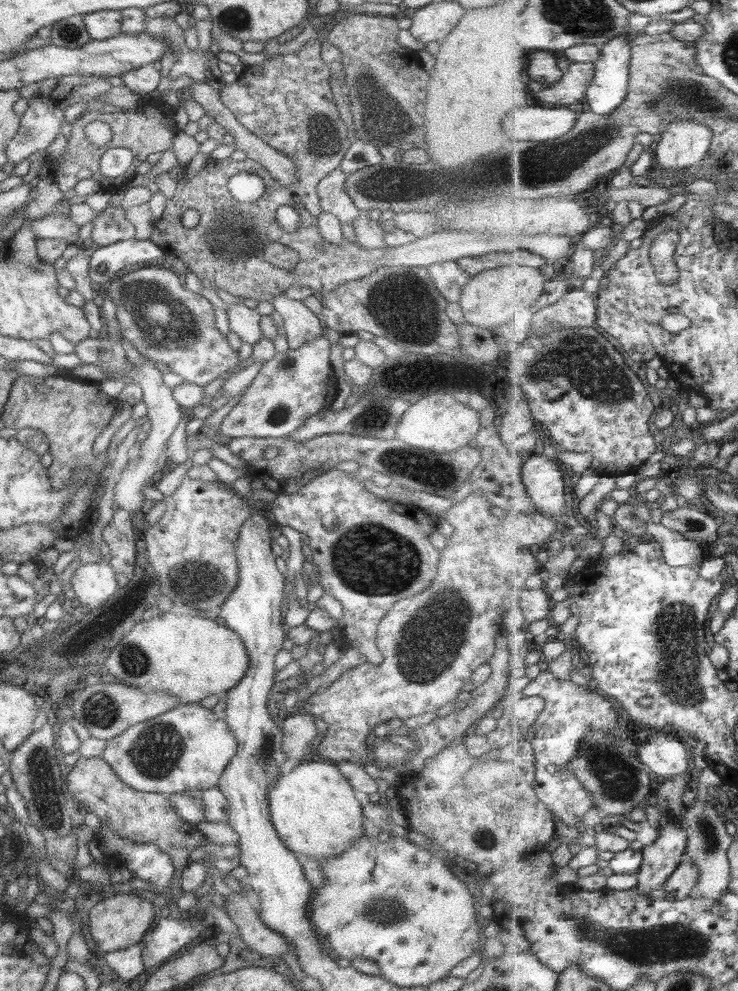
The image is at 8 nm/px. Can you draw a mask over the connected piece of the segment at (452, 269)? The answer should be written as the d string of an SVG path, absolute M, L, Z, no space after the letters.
M455 262L435 263L427 267L428 277L432 285L440 292L446 302L458 302L461 287L469 280L469 276Z

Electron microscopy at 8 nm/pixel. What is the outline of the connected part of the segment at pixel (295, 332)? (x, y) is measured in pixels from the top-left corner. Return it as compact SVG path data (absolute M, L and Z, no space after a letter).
M282 294L273 298L270 304L282 318L281 335L286 338L287 352L322 336L318 316L311 313L301 301L291 300Z

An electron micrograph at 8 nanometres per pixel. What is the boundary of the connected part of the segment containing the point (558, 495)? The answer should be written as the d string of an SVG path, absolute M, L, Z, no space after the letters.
M534 452L526 456L523 466L523 483L529 498L537 510L547 518L559 522L559 510L565 506L564 467L554 460L549 460L549 452Z

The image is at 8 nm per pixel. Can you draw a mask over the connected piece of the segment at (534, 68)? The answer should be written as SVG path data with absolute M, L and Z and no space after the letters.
M551 51L529 52L528 74L535 87L558 84L565 71L557 66L557 60Z

